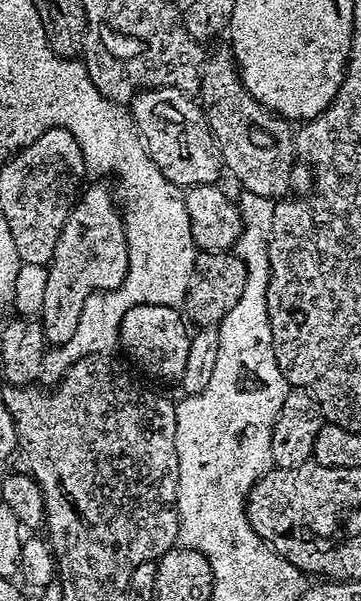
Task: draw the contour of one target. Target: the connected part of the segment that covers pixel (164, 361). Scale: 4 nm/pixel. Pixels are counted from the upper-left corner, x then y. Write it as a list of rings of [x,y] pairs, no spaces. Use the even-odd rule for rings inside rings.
[[[149,303],[135,306],[133,309],[128,310],[122,319],[118,343],[121,348],[124,347],[126,349],[126,353],[132,359],[133,363],[145,372],[142,372],[145,376],[150,375],[160,381],[172,381],[172,383],[176,383],[179,382],[182,373],[185,372],[186,358],[189,353],[189,341],[191,336],[185,324],[187,325],[187,322],[177,308],[150,305]]]

